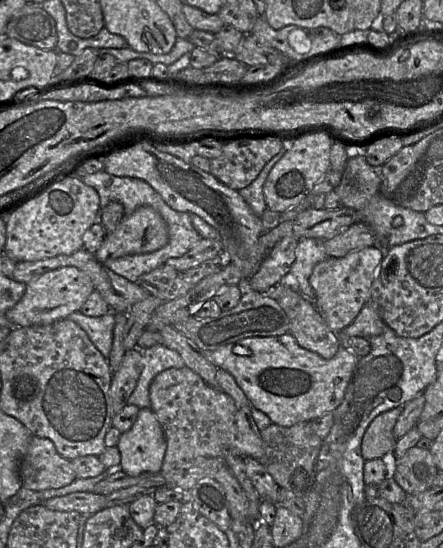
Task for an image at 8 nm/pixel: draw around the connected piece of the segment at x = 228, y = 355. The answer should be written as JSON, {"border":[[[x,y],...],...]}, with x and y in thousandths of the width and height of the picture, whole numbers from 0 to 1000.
{"border":[[[646,608],[614,615],[564,615],[481,641],[458,641],[488,670],[517,679],[546,710],[567,741],[598,754],[614,772],[652,779],[752,752],[774,730],[779,712],[810,651],[767,633],[754,651],[731,655],[677,633],[666,615]]]}

